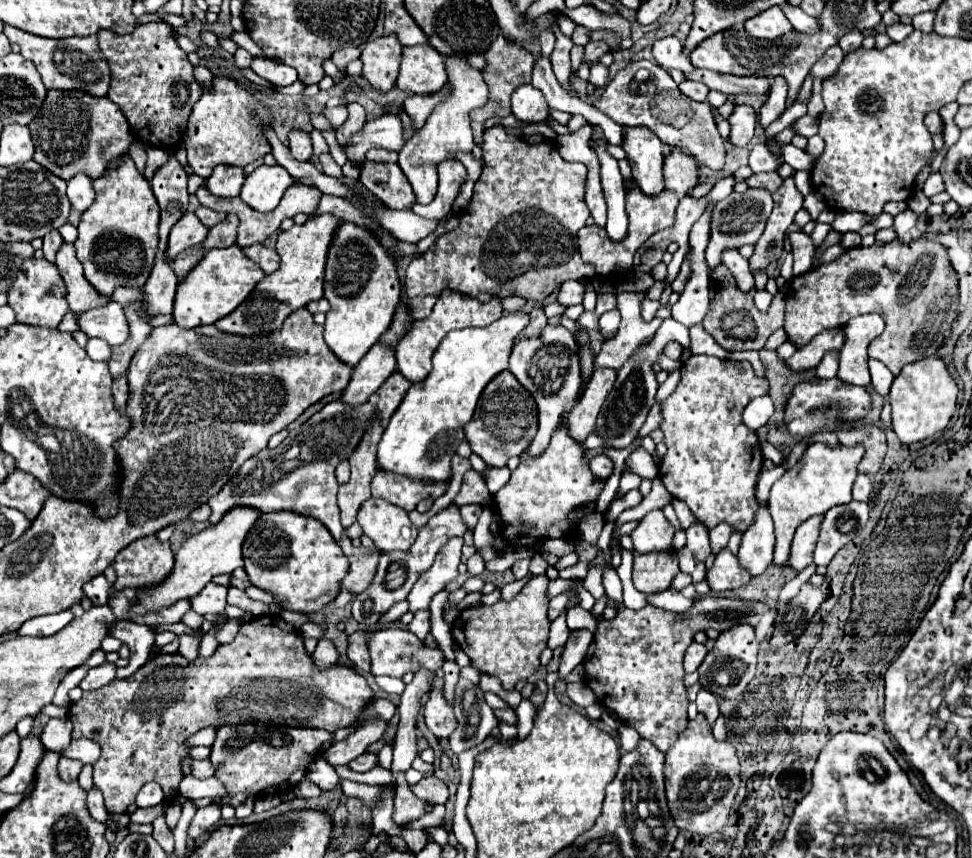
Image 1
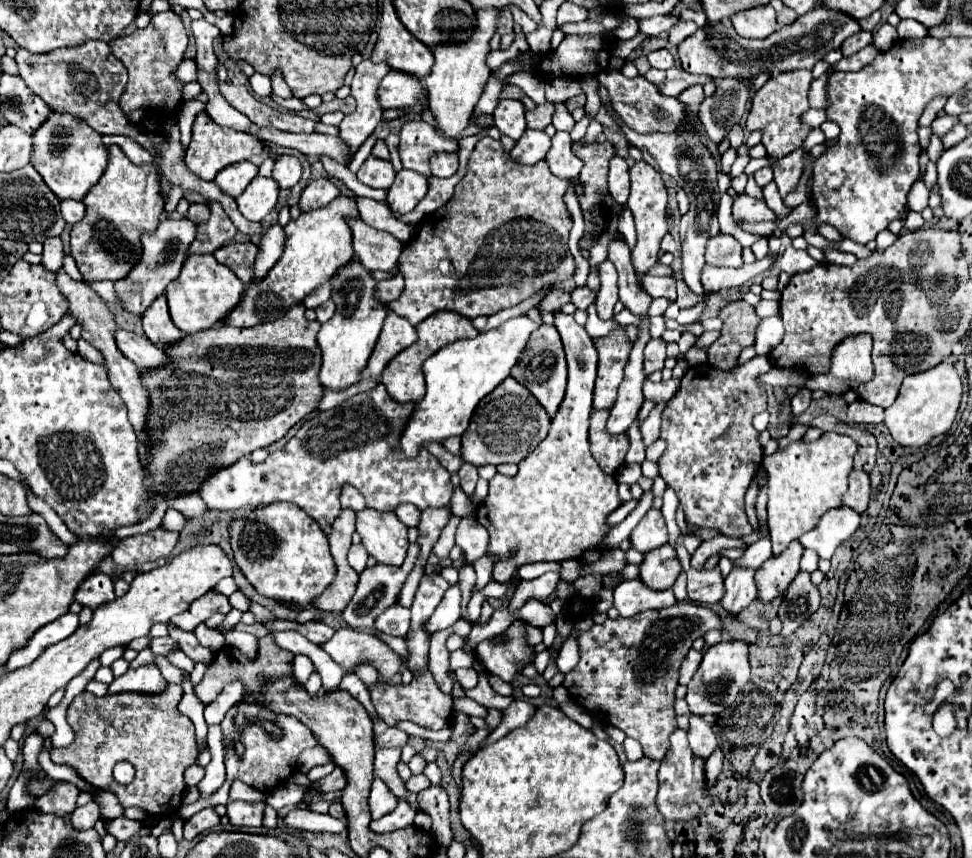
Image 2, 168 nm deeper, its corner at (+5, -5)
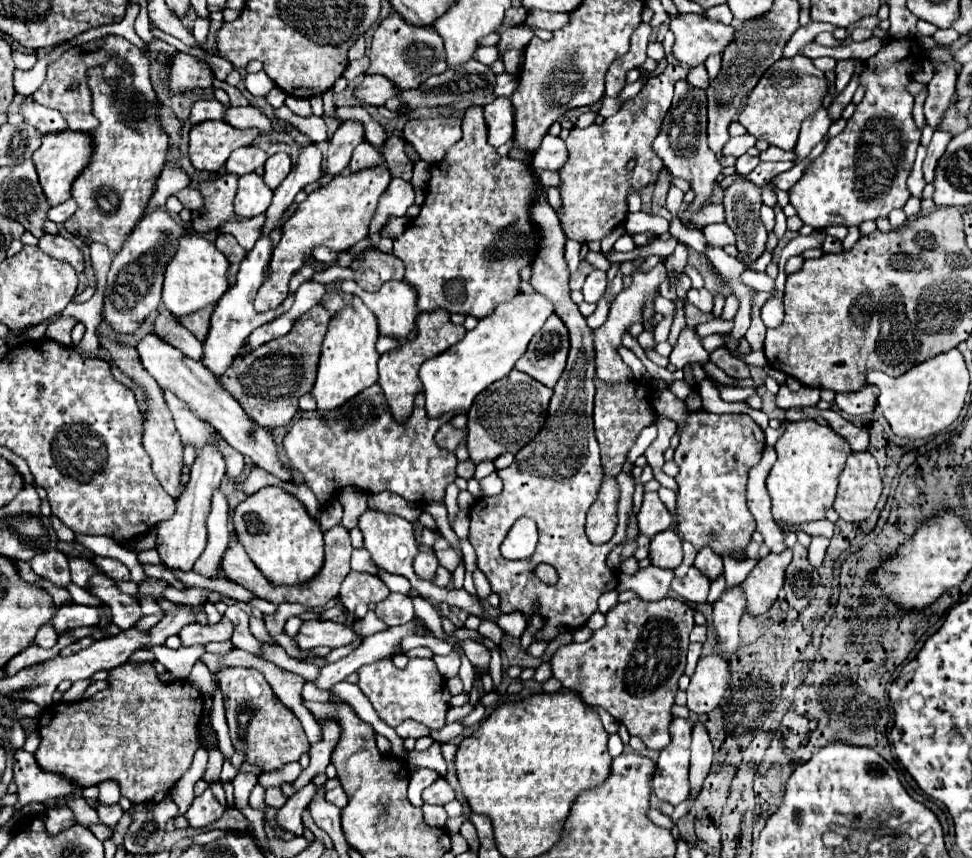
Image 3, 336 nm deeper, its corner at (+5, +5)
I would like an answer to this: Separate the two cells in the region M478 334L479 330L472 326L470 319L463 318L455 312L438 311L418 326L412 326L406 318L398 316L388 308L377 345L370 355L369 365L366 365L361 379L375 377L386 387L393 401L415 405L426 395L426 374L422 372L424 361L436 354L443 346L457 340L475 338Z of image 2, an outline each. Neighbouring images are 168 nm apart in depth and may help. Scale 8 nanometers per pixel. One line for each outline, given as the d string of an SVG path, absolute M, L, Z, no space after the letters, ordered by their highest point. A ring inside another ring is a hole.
M388 308L377 345L370 355L369 365L366 365L361 379L375 377L380 380L386 364L396 357L396 354L414 344L417 339L416 327Z
M448 310L431 314L429 318L415 327L418 336L417 341L402 350L401 353L396 354L396 357L386 364L380 379L393 401L413 405L422 401L426 395L426 374L422 372L424 361L436 354L443 346L452 344L457 340L475 338L479 334L479 330L472 326L470 319L463 318L460 314Z

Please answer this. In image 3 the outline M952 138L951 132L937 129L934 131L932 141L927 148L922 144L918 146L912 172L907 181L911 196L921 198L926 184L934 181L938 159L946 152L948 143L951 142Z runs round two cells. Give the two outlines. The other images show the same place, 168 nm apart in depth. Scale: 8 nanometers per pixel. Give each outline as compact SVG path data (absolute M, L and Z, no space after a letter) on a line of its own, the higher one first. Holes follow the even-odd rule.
M941 129L934 131L932 141L927 147L927 154L923 163L923 176L927 183L933 182L935 178L935 169L938 159L943 156L951 142L953 134Z
M920 144L917 149L916 159L912 167L910 177L908 177L907 186L910 189L911 196L921 198L927 182L923 176L923 163L927 154L927 148Z

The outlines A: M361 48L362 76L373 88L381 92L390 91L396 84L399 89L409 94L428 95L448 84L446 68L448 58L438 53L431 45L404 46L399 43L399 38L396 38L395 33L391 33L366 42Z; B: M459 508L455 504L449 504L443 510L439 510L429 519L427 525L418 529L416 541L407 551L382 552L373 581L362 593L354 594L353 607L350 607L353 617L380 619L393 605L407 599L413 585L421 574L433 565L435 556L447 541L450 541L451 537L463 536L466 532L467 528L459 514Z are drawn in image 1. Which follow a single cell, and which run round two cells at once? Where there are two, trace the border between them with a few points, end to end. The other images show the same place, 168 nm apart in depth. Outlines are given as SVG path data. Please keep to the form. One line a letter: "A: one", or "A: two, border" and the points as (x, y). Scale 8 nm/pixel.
A: two, border (404, 46), (395, 79), (396, 83)
B: one

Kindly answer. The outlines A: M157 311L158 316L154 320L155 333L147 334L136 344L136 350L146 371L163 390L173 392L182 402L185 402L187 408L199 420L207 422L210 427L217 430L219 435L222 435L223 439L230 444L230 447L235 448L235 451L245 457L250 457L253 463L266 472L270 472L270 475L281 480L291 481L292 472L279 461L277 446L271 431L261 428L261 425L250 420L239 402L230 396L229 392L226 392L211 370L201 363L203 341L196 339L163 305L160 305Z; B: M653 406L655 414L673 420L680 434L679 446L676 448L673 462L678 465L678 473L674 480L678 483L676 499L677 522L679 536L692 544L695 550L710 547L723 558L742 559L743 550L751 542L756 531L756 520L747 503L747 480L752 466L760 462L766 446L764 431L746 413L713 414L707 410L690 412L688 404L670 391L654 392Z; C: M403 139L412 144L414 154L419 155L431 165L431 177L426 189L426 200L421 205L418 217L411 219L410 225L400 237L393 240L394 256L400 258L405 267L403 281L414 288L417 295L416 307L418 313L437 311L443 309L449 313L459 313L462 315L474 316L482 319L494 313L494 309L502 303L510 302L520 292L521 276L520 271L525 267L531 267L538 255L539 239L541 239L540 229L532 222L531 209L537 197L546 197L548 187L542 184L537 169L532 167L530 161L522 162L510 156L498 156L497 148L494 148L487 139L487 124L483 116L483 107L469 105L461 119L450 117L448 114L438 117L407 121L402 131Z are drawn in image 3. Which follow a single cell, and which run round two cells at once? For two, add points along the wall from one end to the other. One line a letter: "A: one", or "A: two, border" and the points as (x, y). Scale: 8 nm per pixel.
A: two, border (154, 333), (192, 359), (200, 361)
B: one
C: two, border (461, 119), (461, 137), (440, 160), (431, 165)

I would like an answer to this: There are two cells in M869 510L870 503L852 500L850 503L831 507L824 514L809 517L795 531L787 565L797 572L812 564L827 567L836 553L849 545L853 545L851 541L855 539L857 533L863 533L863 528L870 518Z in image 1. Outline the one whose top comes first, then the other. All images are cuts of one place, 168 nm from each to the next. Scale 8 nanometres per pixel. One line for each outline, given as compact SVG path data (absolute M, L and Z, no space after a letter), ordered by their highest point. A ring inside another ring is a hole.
M852 500L826 511L814 552L814 565L827 567L836 553L849 545L869 521L870 503Z
M825 514L809 517L795 531L788 566L797 572L814 564L814 552Z

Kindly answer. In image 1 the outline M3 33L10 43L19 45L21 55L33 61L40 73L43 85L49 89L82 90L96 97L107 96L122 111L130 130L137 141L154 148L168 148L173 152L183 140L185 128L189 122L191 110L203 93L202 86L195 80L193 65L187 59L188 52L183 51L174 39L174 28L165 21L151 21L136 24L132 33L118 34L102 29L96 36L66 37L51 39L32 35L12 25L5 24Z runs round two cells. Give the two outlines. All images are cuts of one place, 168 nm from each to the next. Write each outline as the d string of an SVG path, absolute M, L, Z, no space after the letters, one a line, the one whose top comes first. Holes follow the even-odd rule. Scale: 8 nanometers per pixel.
M162 20L136 24L132 33L118 34L108 29L96 33L99 50L110 69L111 80L107 97L116 103L127 118L130 130L137 141L154 148L168 148L171 152L179 147L179 143L183 140L191 110L203 93L202 86L193 75L194 67L187 59L188 52L179 47L174 39L174 33L174 28Z
M5 24L3 33L10 43L19 45L21 55L33 61L40 73L43 85L49 89L82 90L96 97L107 96L110 87L110 69L99 50L97 36L66 37L66 39L51 39L32 35L12 25Z

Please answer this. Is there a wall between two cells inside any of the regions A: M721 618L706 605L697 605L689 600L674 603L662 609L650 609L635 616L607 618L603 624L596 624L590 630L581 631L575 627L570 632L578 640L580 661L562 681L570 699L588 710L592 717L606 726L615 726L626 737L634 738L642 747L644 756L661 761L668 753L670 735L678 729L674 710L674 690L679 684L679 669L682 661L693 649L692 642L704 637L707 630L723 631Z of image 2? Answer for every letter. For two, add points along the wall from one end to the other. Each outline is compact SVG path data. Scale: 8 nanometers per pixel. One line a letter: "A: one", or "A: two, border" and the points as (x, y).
A: one

